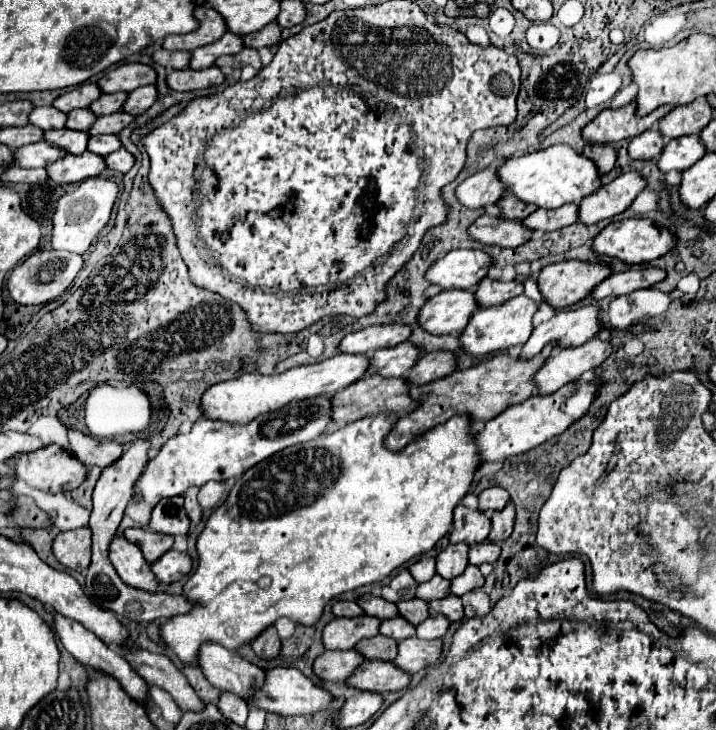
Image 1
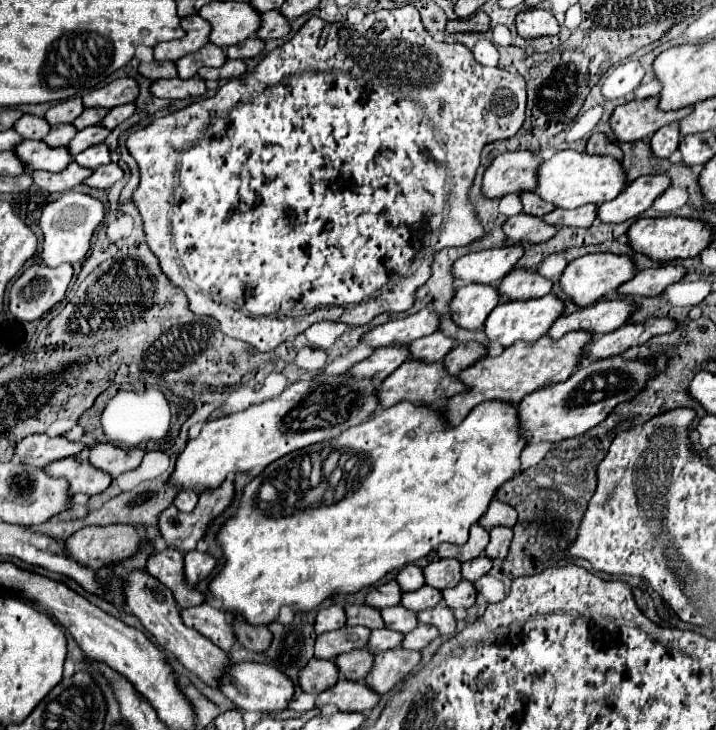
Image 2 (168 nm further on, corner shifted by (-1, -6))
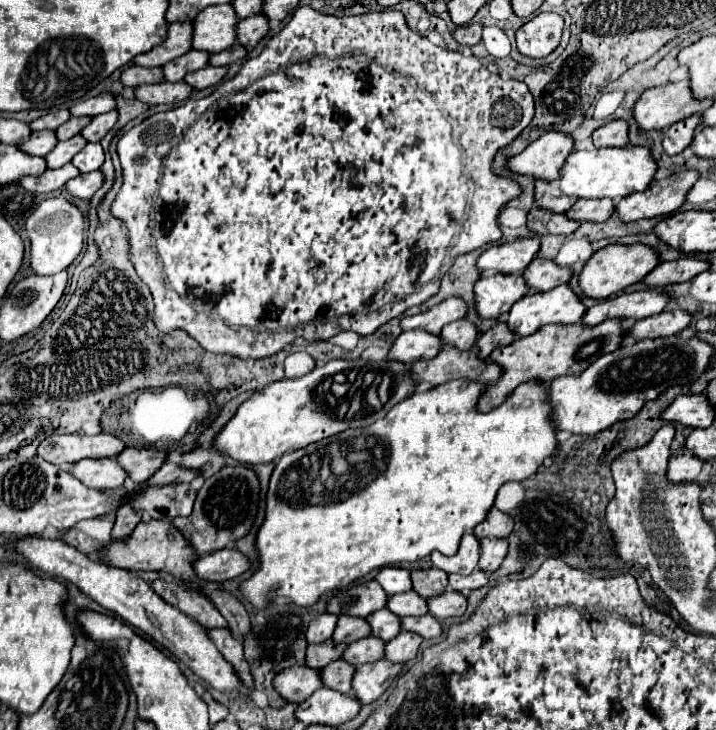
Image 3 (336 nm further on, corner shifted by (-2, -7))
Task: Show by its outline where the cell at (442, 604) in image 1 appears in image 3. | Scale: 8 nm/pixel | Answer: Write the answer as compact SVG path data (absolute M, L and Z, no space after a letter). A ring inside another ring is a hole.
M430 614L418 616L418 618L414 618L414 616L402 618L400 624L402 624L402 628L404 628L406 632L414 632L414 634L422 636L424 640L432 640L432 638L438 638L438 636L442 634L440 622L434 620L434 618L430 618Z

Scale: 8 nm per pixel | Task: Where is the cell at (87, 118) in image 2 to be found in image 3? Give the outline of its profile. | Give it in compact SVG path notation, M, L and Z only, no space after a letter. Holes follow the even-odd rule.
M70 118L68 122L64 122L64 124L56 130L58 140L68 140L70 136L80 134L80 130L82 130L88 122L90 122L90 118Z

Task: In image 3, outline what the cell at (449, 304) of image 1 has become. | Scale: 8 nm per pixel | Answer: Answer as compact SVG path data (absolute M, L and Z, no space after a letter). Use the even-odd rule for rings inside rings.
M494 274L484 276L476 284L476 306L482 318L500 318L510 312L518 298L528 294L528 284L522 276Z

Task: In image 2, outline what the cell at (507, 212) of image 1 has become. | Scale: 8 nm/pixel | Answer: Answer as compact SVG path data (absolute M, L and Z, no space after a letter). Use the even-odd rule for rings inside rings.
M521 193L521 203L523 203L523 213L527 215L535 215L535 217L543 217L545 213L549 213L555 205L549 205L545 201L541 201L537 197L537 193Z

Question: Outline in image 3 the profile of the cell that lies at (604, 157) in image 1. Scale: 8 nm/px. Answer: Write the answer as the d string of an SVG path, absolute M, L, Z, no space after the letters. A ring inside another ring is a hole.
M612 120L594 130L592 134L596 148L624 148L628 146L628 122L626 120Z

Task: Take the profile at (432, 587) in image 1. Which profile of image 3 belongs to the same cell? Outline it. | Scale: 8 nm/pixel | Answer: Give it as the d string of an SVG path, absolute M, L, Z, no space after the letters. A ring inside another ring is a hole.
M402 592L402 594L394 594L388 598L386 602L386 608L404 618L404 616L424 616L428 610L426 610L426 600L424 598L418 598L410 592Z

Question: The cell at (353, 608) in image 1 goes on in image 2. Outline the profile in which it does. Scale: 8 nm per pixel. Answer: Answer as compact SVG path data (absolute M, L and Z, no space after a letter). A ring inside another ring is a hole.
M331 605L331 607L319 609L317 619L315 619L315 631L325 633L325 631L341 629L341 627L345 627L345 623L347 623L345 609L341 605Z

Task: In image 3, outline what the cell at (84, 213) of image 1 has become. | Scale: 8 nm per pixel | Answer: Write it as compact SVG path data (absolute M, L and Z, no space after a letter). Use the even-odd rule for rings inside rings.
M48 198L26 220L26 234L30 238L30 268L38 276L50 276L66 270L84 246L84 216L64 198Z

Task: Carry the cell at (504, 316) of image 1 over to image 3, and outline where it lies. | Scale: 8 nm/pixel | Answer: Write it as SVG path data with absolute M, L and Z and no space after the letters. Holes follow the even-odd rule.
M560 284L554 290L520 298L508 314L508 326L518 336L528 336L546 324L580 322L584 314L586 306L582 300L568 284Z

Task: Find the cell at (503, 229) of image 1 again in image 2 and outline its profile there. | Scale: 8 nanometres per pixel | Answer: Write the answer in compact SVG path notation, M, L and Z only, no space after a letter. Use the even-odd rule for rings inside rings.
M525 213L513 215L503 223L505 237L515 243L543 243L553 237L555 231L555 227L545 225L539 217L531 217Z

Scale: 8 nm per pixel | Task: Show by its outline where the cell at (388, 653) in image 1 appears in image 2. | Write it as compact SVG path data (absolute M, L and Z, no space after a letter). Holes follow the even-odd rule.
M357 649L357 651L349 651L343 653L335 659L339 671L351 679L351 681L363 681L367 677L367 673L371 671L373 663L375 663L375 655L369 653L367 649Z

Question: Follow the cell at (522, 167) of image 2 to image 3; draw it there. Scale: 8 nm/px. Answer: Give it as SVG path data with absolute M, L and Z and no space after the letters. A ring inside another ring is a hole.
M546 132L522 154L508 160L508 168L518 174L532 174L542 180L558 180L560 170L574 148L574 140L564 132Z

